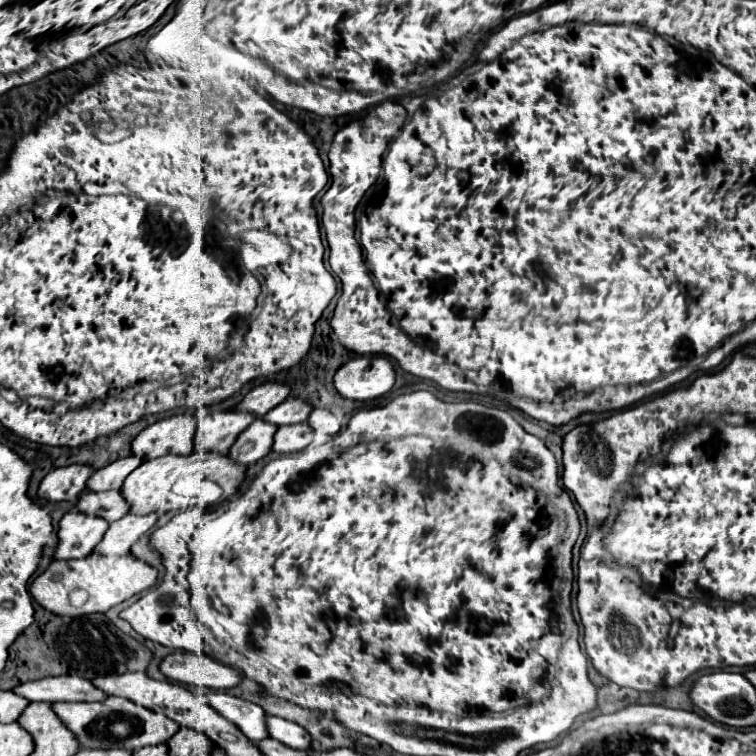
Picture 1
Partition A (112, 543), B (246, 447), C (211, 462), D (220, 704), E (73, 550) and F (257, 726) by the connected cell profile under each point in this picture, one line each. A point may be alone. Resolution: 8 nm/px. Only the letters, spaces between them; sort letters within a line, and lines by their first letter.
A
B
C
D F
E

